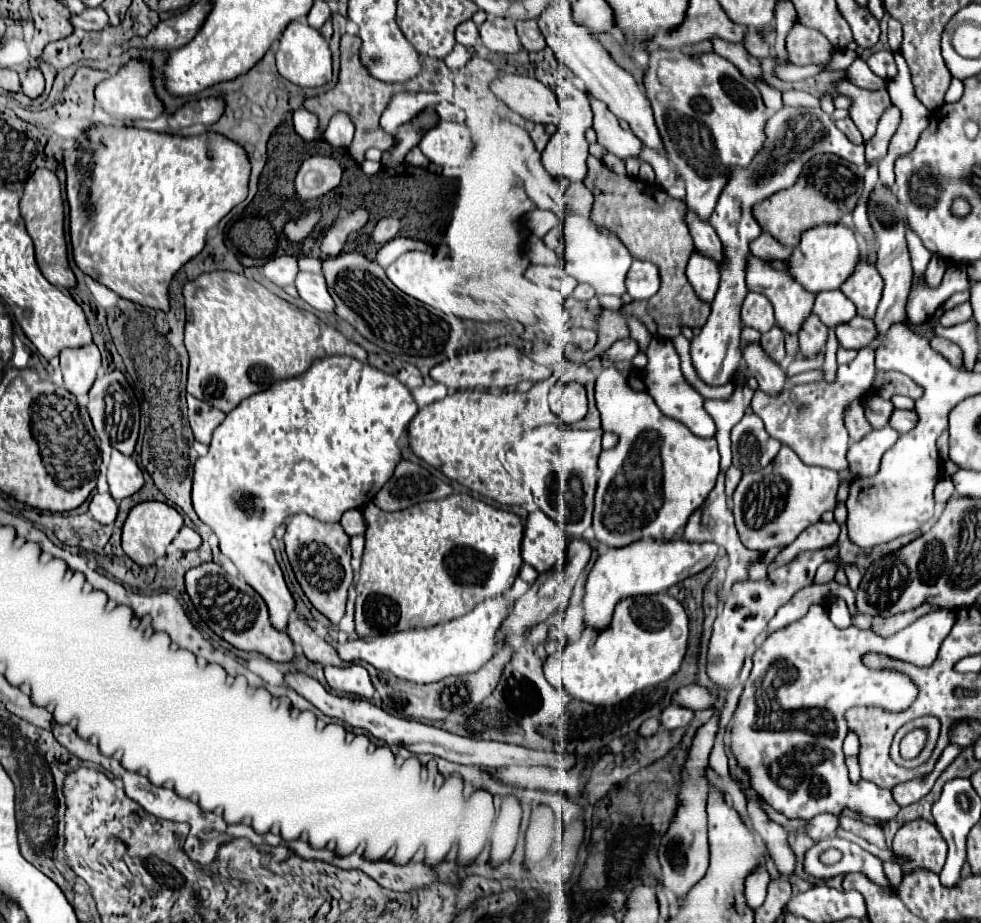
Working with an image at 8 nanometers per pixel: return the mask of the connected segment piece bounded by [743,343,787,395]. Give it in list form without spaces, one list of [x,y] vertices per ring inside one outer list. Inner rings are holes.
[[[759,343],[745,347],[743,351],[743,361],[747,363],[747,369],[751,369],[751,373],[755,375],[759,389],[767,395],[779,395],[785,389],[785,371],[781,365],[773,363],[763,349],[759,347]]]

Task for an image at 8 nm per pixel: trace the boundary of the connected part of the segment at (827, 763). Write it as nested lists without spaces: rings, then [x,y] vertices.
[[[811,605],[805,617],[769,635],[753,655],[753,669],[735,711],[731,731],[733,755],[737,757],[739,767],[745,767],[749,771],[753,789],[759,793],[759,797],[789,819],[815,817],[819,813],[841,813],[843,809],[873,819],[893,819],[899,813],[899,807],[897,803],[893,803],[889,789],[880,788],[865,780],[851,783],[851,779],[847,777],[847,767],[843,761],[843,741],[847,735],[847,727],[843,715],[847,709],[855,706],[879,705],[889,711],[903,711],[917,697],[917,687],[911,683],[909,677],[901,673],[867,669],[861,657],[869,653],[869,649],[893,649],[895,659],[909,661],[917,667],[929,667],[937,657],[941,641],[949,635],[955,621],[957,611],[953,609],[931,611],[903,631],[885,639],[875,635],[873,631],[861,631],[857,627],[837,629],[829,621],[825,605]]]

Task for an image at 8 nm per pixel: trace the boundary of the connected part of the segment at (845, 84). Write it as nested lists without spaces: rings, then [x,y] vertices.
[[[839,79],[835,85],[835,93],[851,99],[849,117],[853,119],[853,123],[857,125],[857,129],[863,135],[863,141],[867,143],[873,137],[873,131],[877,127],[879,117],[891,105],[887,89],[869,91],[869,89],[861,89],[861,87],[853,85],[847,79]]]

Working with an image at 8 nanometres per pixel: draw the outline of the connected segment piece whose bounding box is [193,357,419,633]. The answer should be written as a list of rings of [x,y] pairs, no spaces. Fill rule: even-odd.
[[[323,357],[323,359],[317,359],[311,363],[311,367],[297,375],[297,377],[291,377],[291,379],[285,379],[285,381],[277,381],[273,383],[269,389],[257,393],[257,395],[251,395],[249,399],[243,399],[243,403],[233,409],[225,421],[213,431],[213,439],[211,439],[211,445],[209,445],[209,453],[205,457],[199,457],[197,463],[195,463],[195,473],[193,473],[193,507],[195,507],[195,513],[199,515],[199,519],[209,525],[215,535],[219,537],[219,549],[223,555],[227,555],[235,567],[239,569],[239,573],[243,575],[243,579],[263,597],[263,601],[267,603],[269,607],[269,621],[271,625],[277,629],[277,631],[287,631],[287,623],[289,623],[289,615],[291,611],[295,611],[295,599],[291,595],[291,591],[287,589],[287,583],[283,579],[283,571],[275,559],[275,553],[271,549],[271,539],[273,539],[273,533],[275,533],[275,527],[279,527],[287,515],[291,515],[293,511],[301,511],[301,513],[307,513],[311,517],[317,517],[319,521],[339,521],[343,511],[347,509],[357,509],[357,507],[363,507],[365,503],[369,503],[375,493],[383,487],[383,483],[393,475],[393,469],[395,465],[401,461],[401,451],[397,447],[397,441],[399,437],[405,433],[409,421],[415,417],[417,413],[417,403],[411,395],[411,391],[393,375],[387,375],[367,363],[361,363],[353,357]]]

